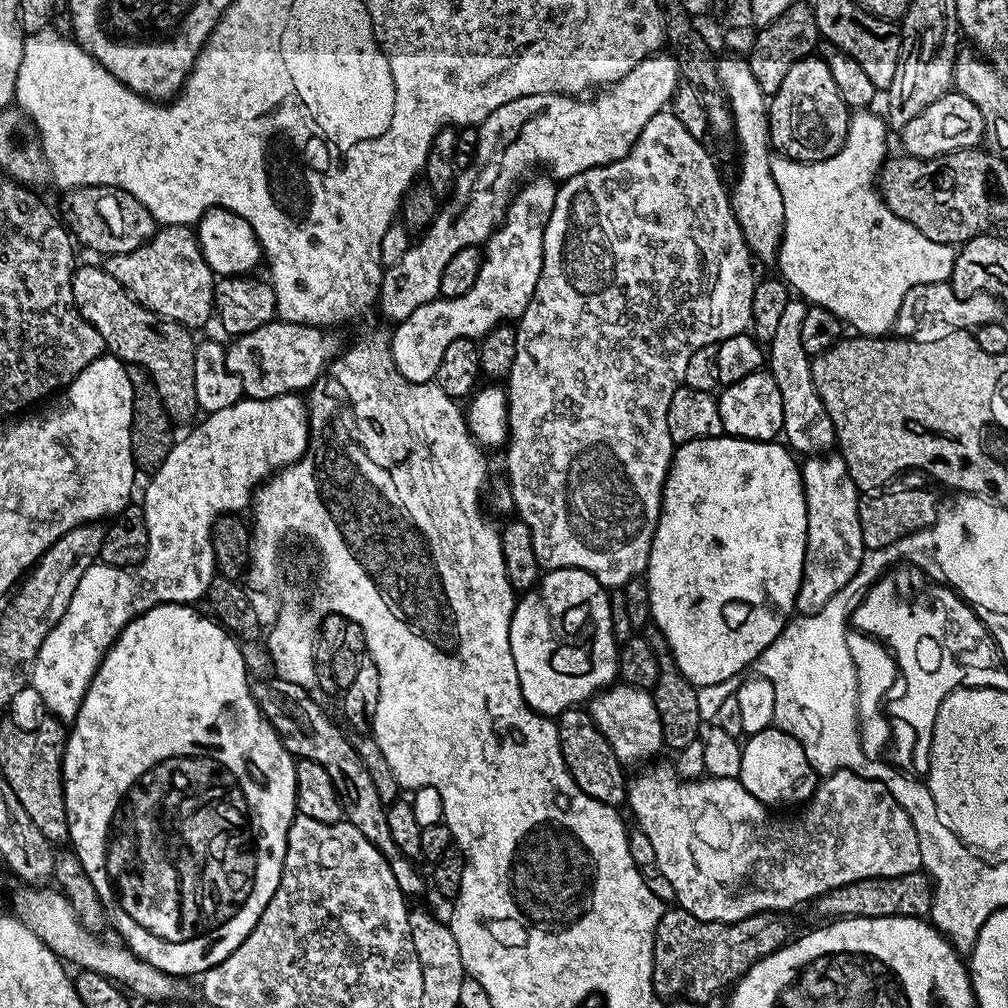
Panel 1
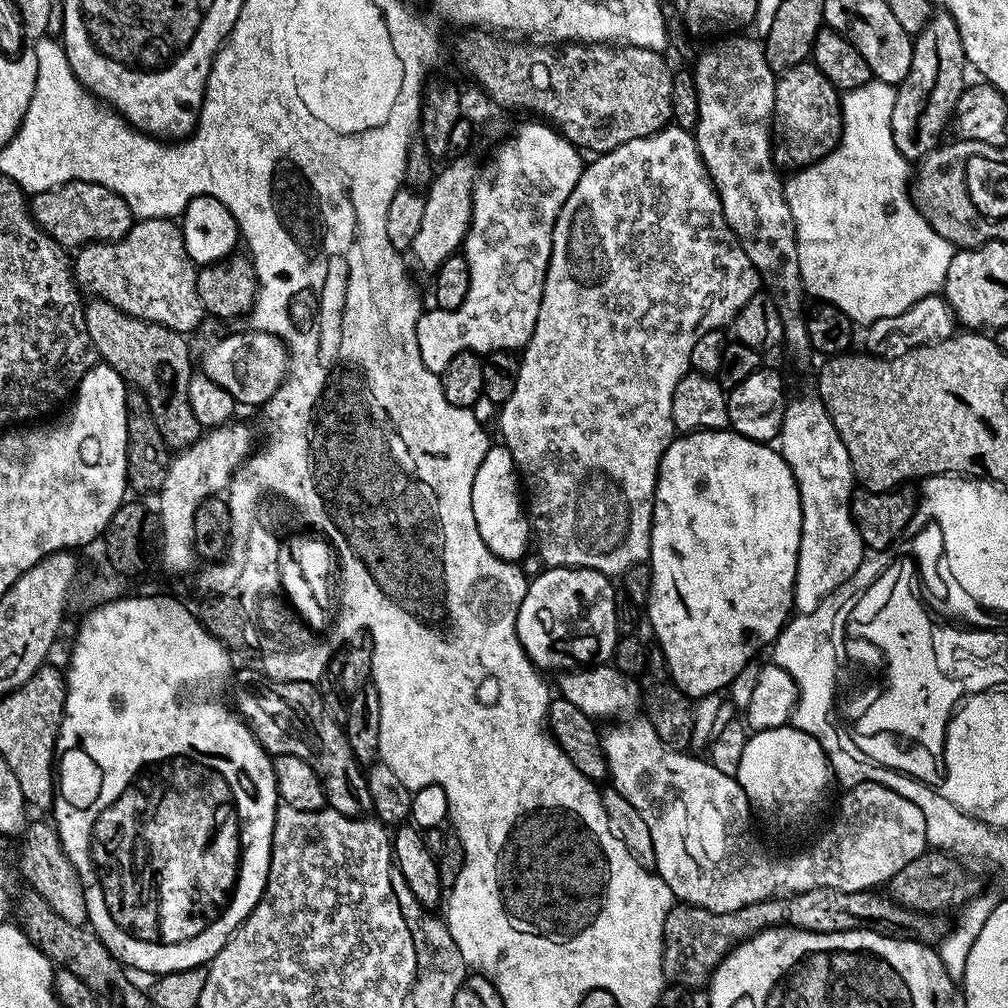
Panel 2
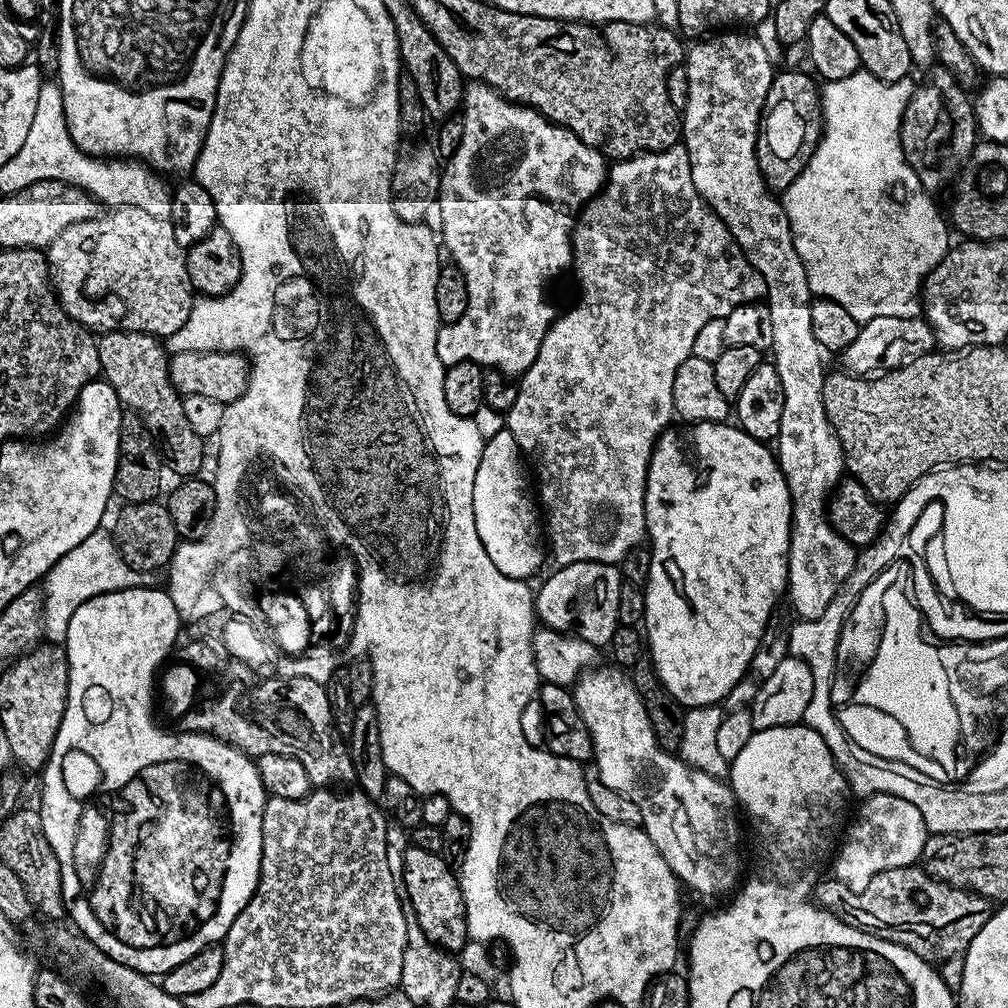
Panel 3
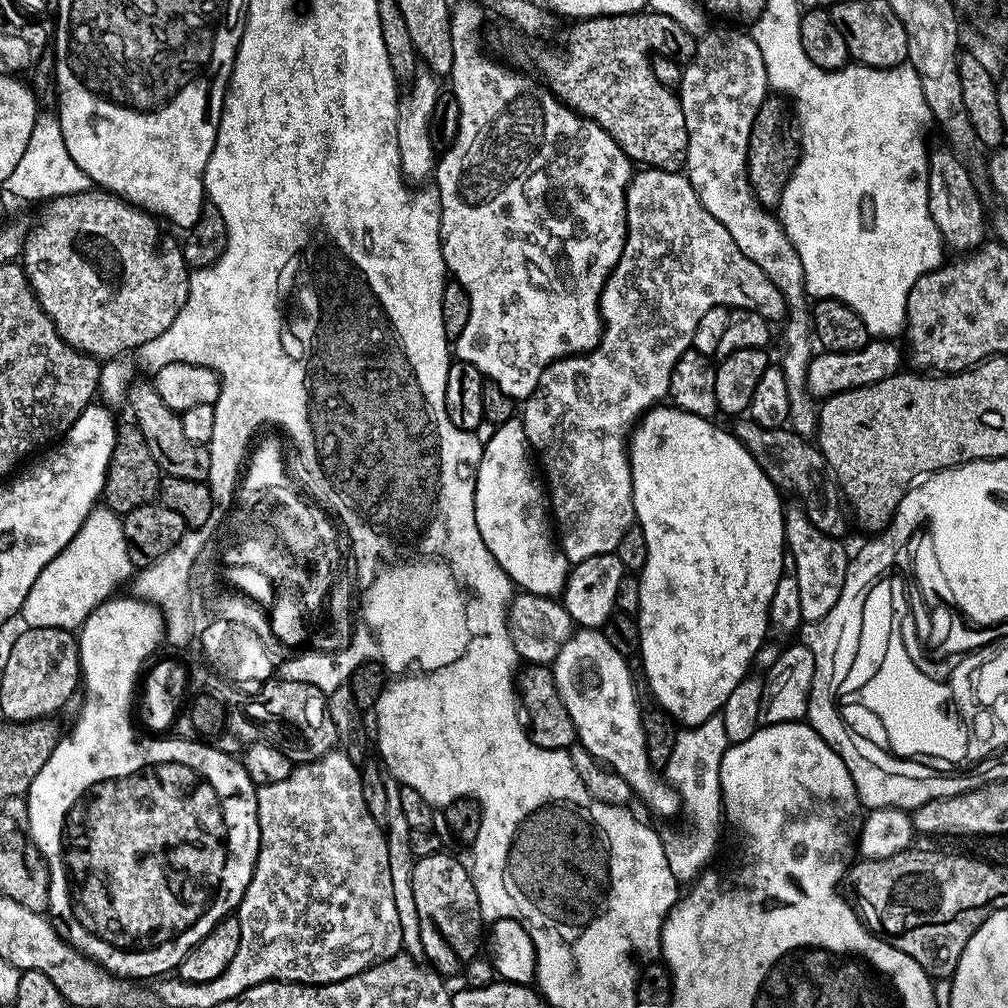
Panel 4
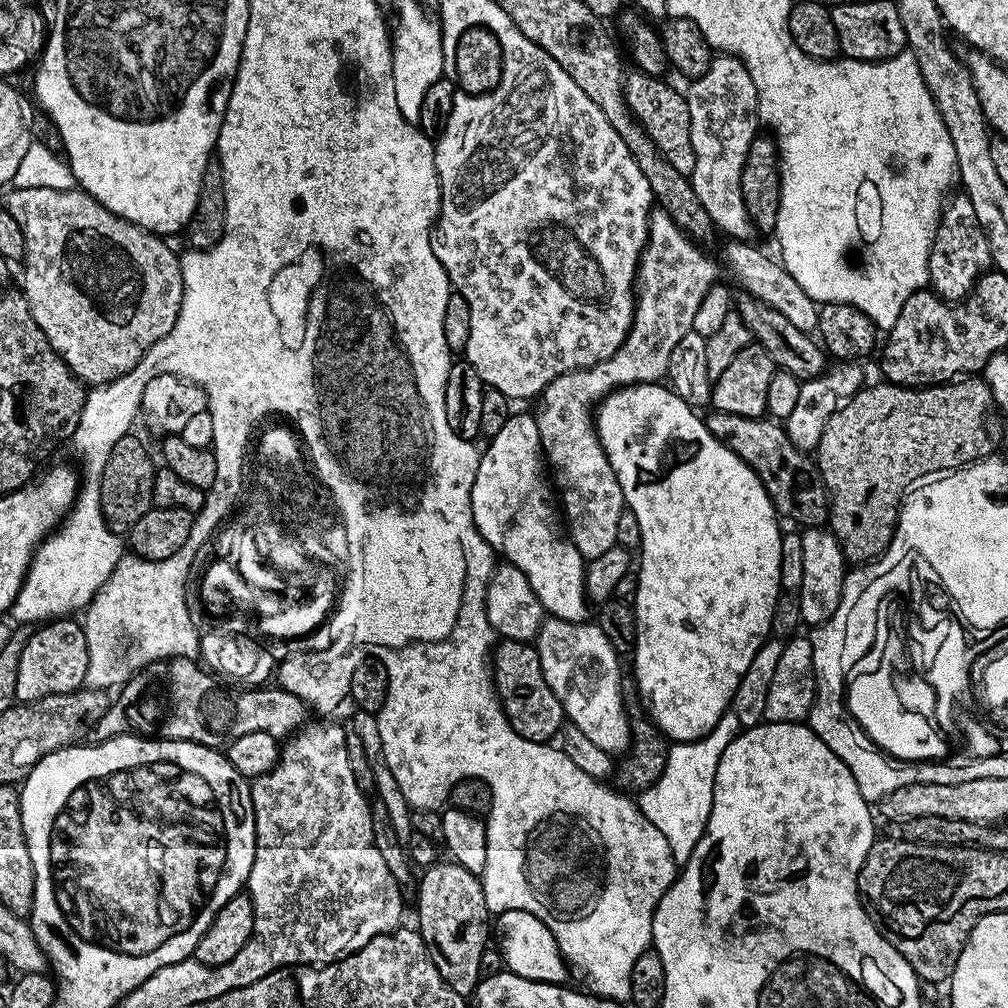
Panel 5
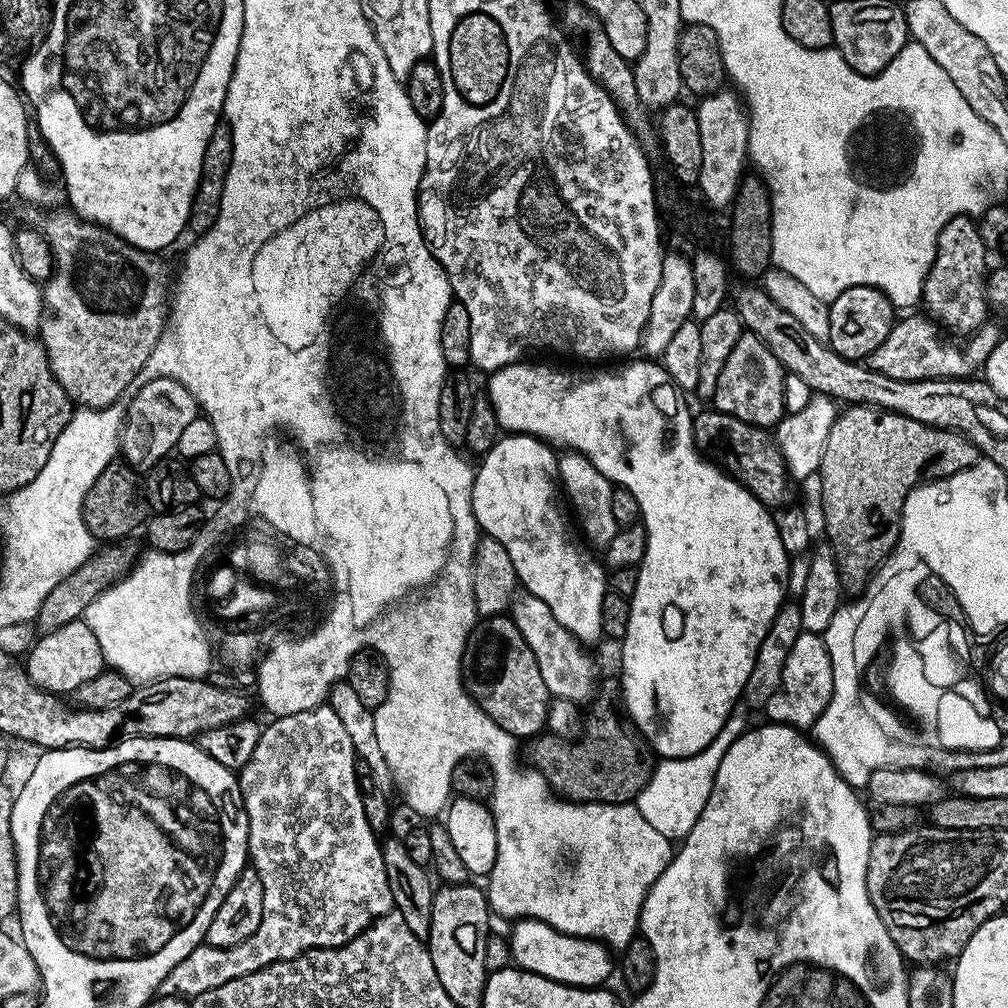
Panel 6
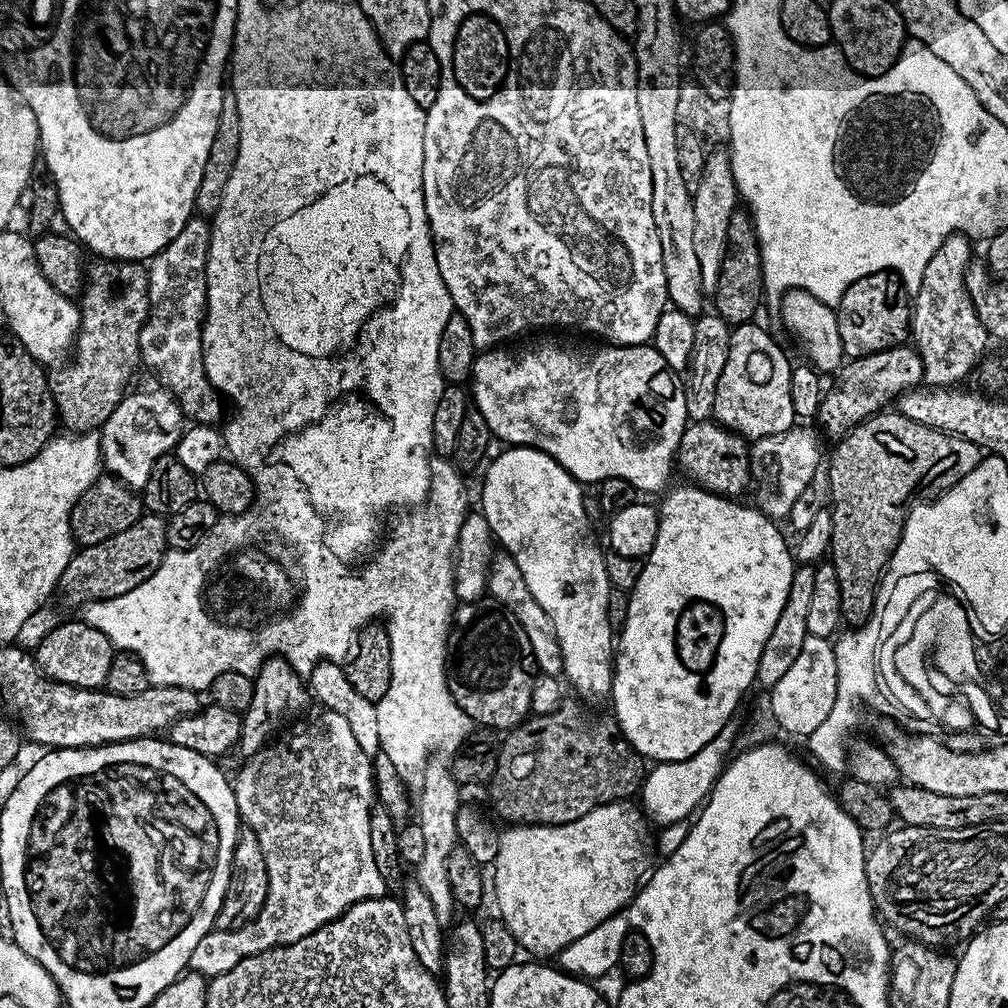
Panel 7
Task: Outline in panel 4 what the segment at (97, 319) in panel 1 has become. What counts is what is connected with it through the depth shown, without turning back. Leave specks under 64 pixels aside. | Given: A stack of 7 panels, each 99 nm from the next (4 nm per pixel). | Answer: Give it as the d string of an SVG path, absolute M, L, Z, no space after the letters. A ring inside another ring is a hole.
M133 383L128 389L126 404L127 407L132 407L131 419L142 430L142 438L146 438L146 446L150 446L150 455L154 457L154 462L158 462L164 476L207 481L210 474L210 454L207 447L186 438L179 415L170 410L166 402L162 402L155 383Z

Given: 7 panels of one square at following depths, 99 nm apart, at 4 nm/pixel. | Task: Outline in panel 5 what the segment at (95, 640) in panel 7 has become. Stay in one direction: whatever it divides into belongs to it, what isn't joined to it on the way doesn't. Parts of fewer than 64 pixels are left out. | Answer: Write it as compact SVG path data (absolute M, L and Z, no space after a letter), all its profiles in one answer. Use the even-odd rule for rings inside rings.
M52 618L41 623L18 658L16 700L29 704L50 694L66 694L81 687L90 676L88 639L84 624L76 618Z

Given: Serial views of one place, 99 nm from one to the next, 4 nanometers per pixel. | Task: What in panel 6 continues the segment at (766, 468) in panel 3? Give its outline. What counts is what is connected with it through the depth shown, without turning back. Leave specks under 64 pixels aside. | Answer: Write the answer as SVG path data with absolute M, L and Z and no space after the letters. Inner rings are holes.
M652 358L639 359L632 360L629 364L620 364L617 368L596 366L593 367L596 368L593 372L584 372L581 376L576 372L563 372L552 364L528 364L529 362L507 364L487 377L486 395L494 406L498 422L505 433L535 436L536 439L557 449L580 452L612 485L623 486L626 490L630 490L630 494L634 494L640 507L644 533L648 537L644 561L638 566L637 588L630 597L630 626L626 626L626 634L619 645L621 676L618 676L618 680L622 685L622 700L624 696L624 704L628 707L627 719L631 721L637 732L644 735L653 753L666 760L682 759L698 754L699 751L705 750L710 742L714 742L732 707L741 703L746 678L750 678L750 670L754 670L754 658L762 646L762 638L766 638L766 630L770 630L774 618L786 603L790 557L788 551L782 546L782 538L778 538L776 516L766 505L758 502L758 498L750 494L750 490L746 490L743 484L739 484L723 468L705 458L697 448L692 433L693 409L688 409L688 404L684 401L687 400L685 393L677 388L670 374L664 369L663 363Z

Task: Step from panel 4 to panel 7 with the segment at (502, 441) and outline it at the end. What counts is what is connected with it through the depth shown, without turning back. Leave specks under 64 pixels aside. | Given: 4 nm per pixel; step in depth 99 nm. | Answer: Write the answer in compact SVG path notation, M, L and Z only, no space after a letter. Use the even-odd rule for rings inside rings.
M508 446L505 452L487 465L484 489L480 492L480 504L486 522L490 526L495 543L500 544L507 555L518 562L530 594L546 610L554 626L554 634L560 639L560 649L564 658L563 679L577 692L581 701L607 697L612 690L614 671L614 630L606 618L606 602L610 585L606 574L606 552L596 545L592 524L588 521L588 508L584 505L581 481L576 480L552 456L539 452L536 448Z

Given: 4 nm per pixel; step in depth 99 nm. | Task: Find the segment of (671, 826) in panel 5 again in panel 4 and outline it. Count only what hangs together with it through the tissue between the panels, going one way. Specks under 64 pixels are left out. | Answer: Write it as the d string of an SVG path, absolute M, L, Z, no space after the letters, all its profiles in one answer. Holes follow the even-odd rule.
M716 713L706 718L706 722L685 727L677 731L674 751L670 754L670 762L662 770L680 796L683 813L688 813L692 831L686 840L678 840L674 846L665 845L667 862L676 882L682 886L691 885L703 872L705 864L712 856L718 838L718 830L723 823L723 801L720 798L720 774L722 758L728 749L726 726L722 726L723 713Z

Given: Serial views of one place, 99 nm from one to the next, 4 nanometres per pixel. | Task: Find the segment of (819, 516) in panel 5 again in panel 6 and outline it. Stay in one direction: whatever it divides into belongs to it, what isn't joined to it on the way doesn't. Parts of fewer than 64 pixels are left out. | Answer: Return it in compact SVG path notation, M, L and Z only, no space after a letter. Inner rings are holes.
M697 411L692 418L692 433L697 448L713 464L723 468L746 490L750 490L750 494L754 494L758 502L762 502L769 510L783 509L789 503L790 477L775 435L769 429L747 424L725 412L707 411Z

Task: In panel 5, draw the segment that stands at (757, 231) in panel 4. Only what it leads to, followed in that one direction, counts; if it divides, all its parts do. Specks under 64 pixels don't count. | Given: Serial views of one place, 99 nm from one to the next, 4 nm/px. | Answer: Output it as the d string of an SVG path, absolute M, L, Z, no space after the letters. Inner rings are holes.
M735 54L713 55L706 74L695 77L686 89L690 110L690 141L694 146L694 170L690 177L698 199L717 229L736 242L753 239L754 225L742 202L742 166L746 150L758 135L756 91L746 66Z

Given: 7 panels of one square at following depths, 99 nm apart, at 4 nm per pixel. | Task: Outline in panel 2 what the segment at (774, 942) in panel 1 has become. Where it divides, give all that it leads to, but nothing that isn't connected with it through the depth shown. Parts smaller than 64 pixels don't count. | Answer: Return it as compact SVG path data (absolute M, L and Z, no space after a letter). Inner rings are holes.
M815 888L795 892L792 896L773 896L770 900L759 900L733 912L711 912L693 904L673 903L664 923L662 966L665 981L689 990L703 989L711 981L712 971L723 962L725 956L736 945L764 928L795 928L798 932L822 934L871 930L921 942L936 942L944 936L946 925L940 918L903 908L891 896L880 894L876 890L843 892L837 888Z

